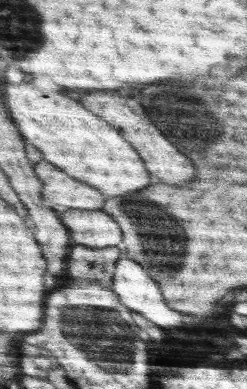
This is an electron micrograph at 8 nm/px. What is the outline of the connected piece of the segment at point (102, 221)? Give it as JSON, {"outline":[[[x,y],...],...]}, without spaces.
{"outline":[[[67,209],[61,213],[60,218],[74,243],[89,248],[122,247],[122,230],[118,222],[102,210]]]}

